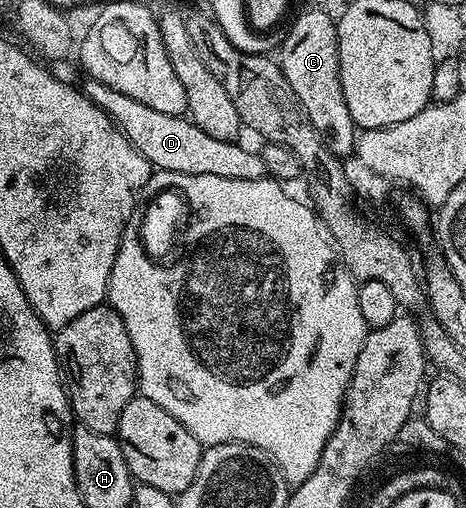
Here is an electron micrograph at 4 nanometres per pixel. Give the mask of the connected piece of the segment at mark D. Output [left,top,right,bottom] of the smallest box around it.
[84,80,267,180]

